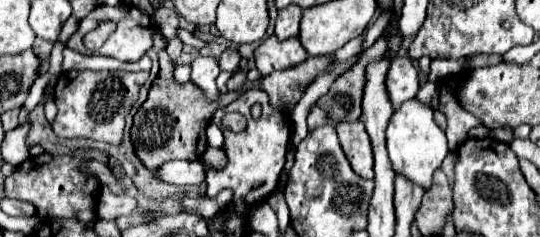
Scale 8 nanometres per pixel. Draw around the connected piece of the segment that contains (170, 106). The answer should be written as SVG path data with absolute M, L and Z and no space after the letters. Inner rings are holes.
M159 51L159 75L155 77L149 89L147 101L139 107L139 111L133 117L131 141L137 157L147 169L161 167L165 161L171 161L171 159L197 161L207 151L205 129L211 121L211 115L217 109L235 101L237 97L239 97L239 91L229 91L229 93L219 93L215 101L207 101L207 97L203 97L203 93L199 93L195 85L175 83L173 61L167 55L167 51Z

